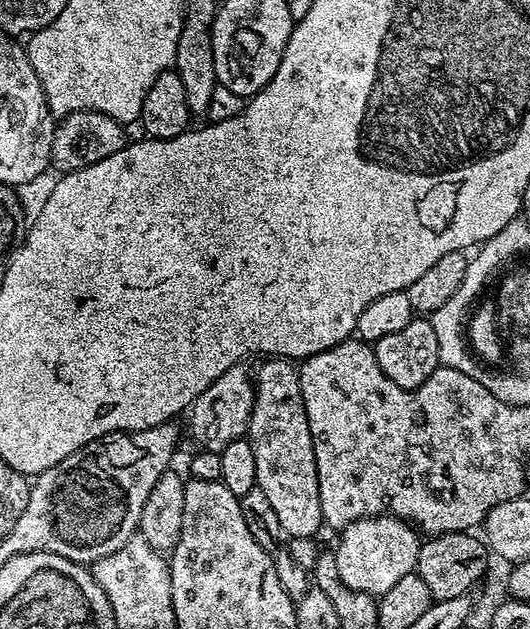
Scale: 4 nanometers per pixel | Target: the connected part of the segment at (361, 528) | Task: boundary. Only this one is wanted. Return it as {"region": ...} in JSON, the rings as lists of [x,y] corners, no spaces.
{"region":[[[389,513],[361,519],[341,528],[338,548],[333,548],[342,586],[359,595],[380,597],[400,581],[400,577],[415,574],[418,566],[419,532],[404,519]]]}

